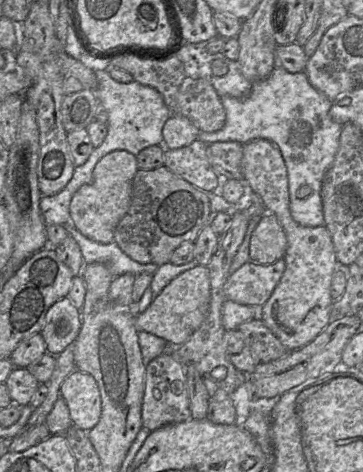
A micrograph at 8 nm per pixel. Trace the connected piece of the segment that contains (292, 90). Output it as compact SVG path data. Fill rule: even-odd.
M275 66L270 76L252 83L250 94L245 98L220 97L226 112L224 127L216 132L201 132L199 139L207 145L216 142L235 141L245 144L256 139L265 139L276 145L287 169L290 213L294 221L304 227L325 225L321 199L322 182L325 173L332 165L340 146L343 125L333 121L329 115L332 101L316 90L305 72L289 73L281 66ZM302 185L309 185L312 193L306 199L299 199L297 191Z

